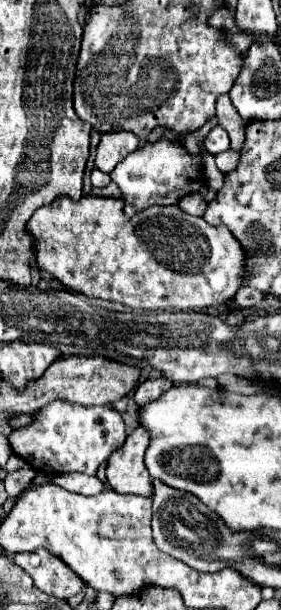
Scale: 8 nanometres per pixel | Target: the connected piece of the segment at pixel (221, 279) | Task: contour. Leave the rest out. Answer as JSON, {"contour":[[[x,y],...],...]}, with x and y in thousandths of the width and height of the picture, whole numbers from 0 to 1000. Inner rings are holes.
{"contour":[[[295,321],[281,331],[253,331],[246,325],[210,325],[167,338],[146,338],[117,357],[103,361],[96,377],[125,387],[132,393],[132,433],[153,446],[189,449],[217,466],[231,466],[246,475],[267,475],[310,489],[359,489],[359,492],[388,492],[388,495],[423,495],[445,498],[459,505],[480,508],[708,508],[708,505],[744,505],[744,502],[779,502],[808,492],[822,492],[836,485],[836,479],[858,472],[865,462],[865,410],[851,403],[851,397],[829,390],[829,384],[815,384],[815,377],[801,370],[744,370],[722,357],[694,357],[658,351],[651,344],[637,344],[637,338],[537,338],[530,344],[509,344],[502,351],[480,354],[480,374],[473,374],[473,361],[452,357],[441,349],[438,328],[416,325],[352,325],[352,321]]]}

